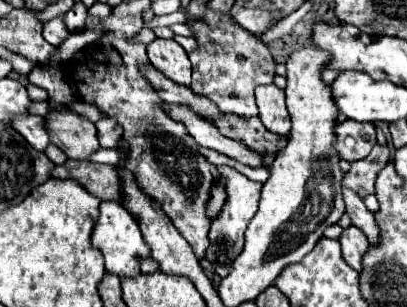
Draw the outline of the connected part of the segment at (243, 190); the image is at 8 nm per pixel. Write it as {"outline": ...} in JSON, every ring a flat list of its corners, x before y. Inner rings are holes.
{"outline":[[218,167,218,175,220,175,222,181,226,181,228,199,226,199,226,205,224,205,222,213,212,221,212,227,210,227,210,247,208,247,206,257,214,265,216,273,220,277,226,277,230,267,232,267,232,261,240,255,240,251,244,247,244,231,246,231,252,215,256,215,256,211,258,211,258,197,260,197,262,183,246,179,244,175,240,175,232,167]]}

